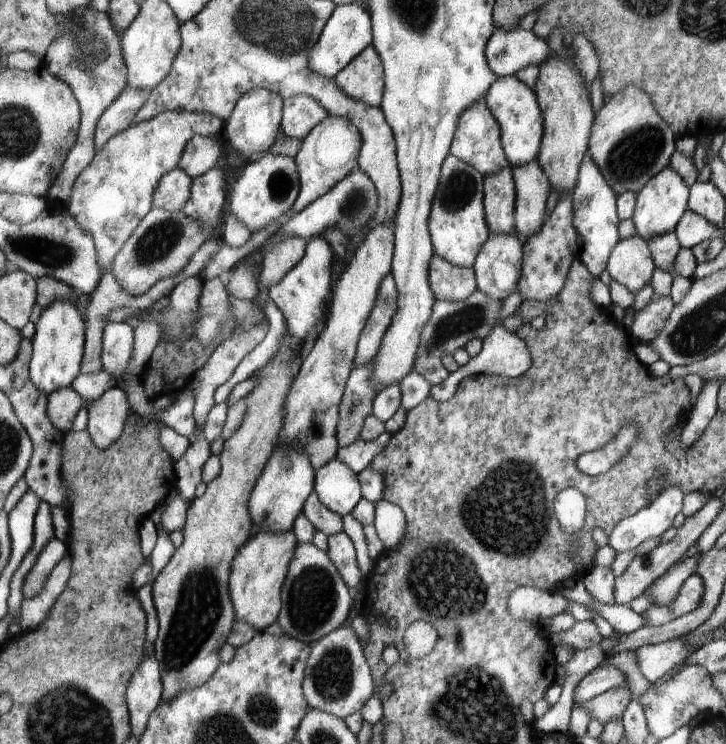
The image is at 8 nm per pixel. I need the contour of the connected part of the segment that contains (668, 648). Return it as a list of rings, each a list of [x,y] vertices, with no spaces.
[[[680,637],[660,644],[641,646],[635,651],[638,670],[648,682],[652,683],[670,674],[678,666],[682,666],[686,658],[696,651],[696,648],[692,648],[686,640]]]

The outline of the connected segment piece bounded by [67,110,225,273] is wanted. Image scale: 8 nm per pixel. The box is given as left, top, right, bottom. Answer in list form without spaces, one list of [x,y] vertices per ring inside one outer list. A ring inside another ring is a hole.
[[[163,111],[162,114],[157,114],[150,120],[130,125],[126,130],[112,136],[102,146],[102,150],[95,150],[92,162],[80,172],[80,176],[76,178],[76,182],[72,186],[67,210],[70,216],[82,226],[82,230],[92,234],[102,273],[112,270],[112,263],[116,254],[120,252],[126,240],[130,238],[146,214],[153,209],[152,196],[154,196],[154,190],[156,190],[160,178],[178,166],[188,140],[192,140],[192,137],[196,135],[222,136],[224,128],[224,121],[210,113]]]

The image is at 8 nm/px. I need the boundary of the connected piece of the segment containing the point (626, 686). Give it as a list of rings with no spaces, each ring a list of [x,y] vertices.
[[[626,679],[626,682],[620,682],[620,686],[614,686],[600,696],[595,696],[592,700],[584,702],[581,706],[588,712],[592,721],[598,721],[605,725],[610,720],[622,718],[624,710],[632,700],[630,690],[632,690],[630,682]]]

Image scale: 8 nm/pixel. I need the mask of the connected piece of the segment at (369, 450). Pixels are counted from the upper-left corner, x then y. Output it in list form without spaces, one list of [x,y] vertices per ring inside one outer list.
[[[387,435],[379,436],[377,439],[368,442],[358,439],[350,444],[350,446],[338,448],[336,458],[340,462],[344,462],[354,474],[358,474],[365,468],[368,468],[372,458],[386,448],[388,439]]]

